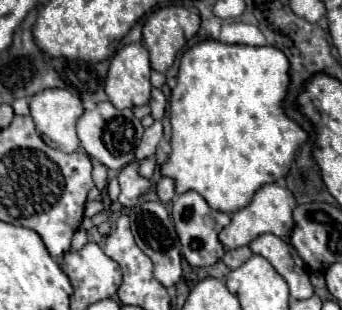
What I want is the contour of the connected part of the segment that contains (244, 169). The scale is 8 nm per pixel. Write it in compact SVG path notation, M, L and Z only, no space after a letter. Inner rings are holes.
M207 40L183 54L177 86L173 88L169 104L173 130L171 154L159 168L161 176L175 180L177 194L195 190L213 210L231 214L245 208L261 186L287 176L297 148L307 140L307 132L281 110L289 86L287 70L289 60L275 46L241 46Z

